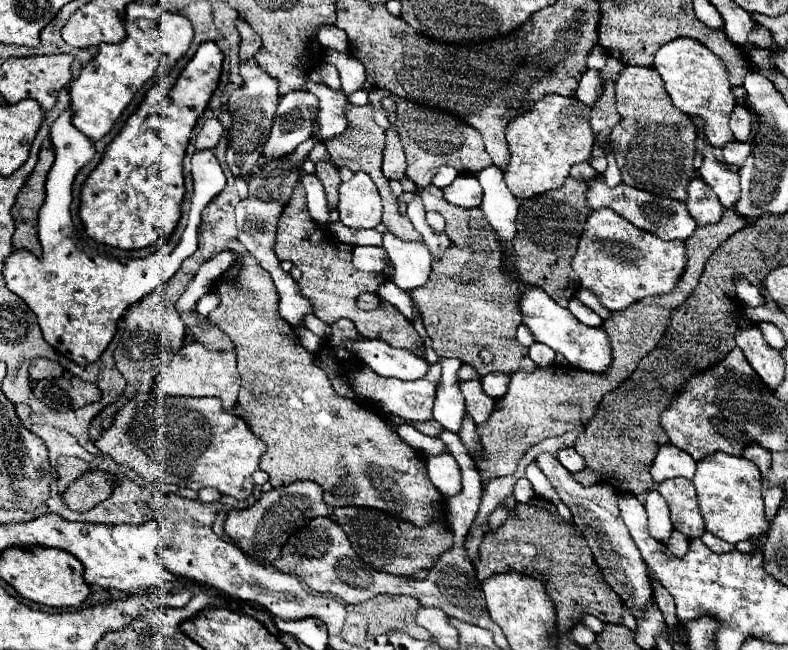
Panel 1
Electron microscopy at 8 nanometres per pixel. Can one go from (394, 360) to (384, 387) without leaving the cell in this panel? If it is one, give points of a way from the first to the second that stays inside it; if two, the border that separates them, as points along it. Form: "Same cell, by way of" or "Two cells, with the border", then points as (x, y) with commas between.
Two cells, with the border (363, 364), (370, 366), (382, 377), (400, 378), (406, 381), (422, 378), (427, 373), (430, 365)

